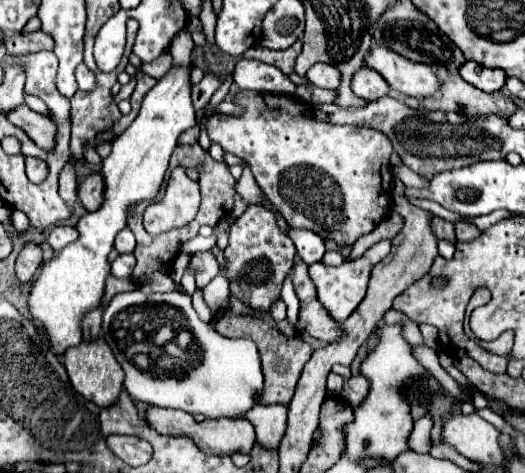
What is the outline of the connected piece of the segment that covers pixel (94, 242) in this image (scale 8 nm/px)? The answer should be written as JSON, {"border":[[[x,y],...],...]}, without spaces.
{"border":[[[171,69],[145,95],[135,121],[125,129],[125,133],[115,137],[109,157],[101,163],[105,181],[103,205],[95,213],[85,213],[79,219],[79,239],[57,251],[53,259],[41,265],[41,275],[33,281],[27,297],[29,315],[43,325],[51,349],[57,355],[63,355],[69,347],[83,341],[83,317],[91,313],[91,309],[99,309],[103,305],[105,281],[111,275],[109,253],[113,251],[117,233],[127,227],[127,217],[133,205],[157,199],[177,137],[195,125],[197,115],[191,103],[189,69]]]}

